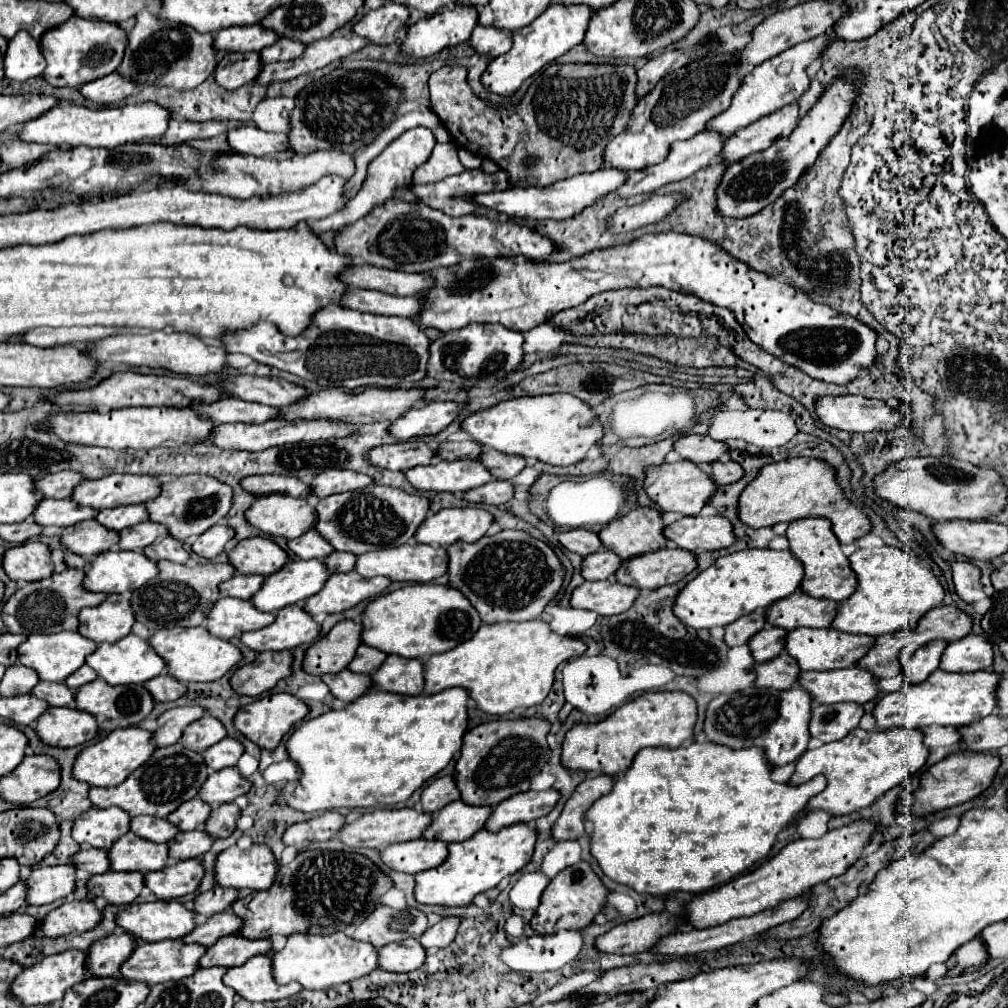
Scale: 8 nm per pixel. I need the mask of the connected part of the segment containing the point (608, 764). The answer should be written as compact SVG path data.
M648 691L638 695L636 699L624 703L622 707L618 707L612 715L608 715L606 719L598 721L598 723L576 723L564 737L562 743L562 755L560 761L566 769L572 771L600 771L608 777L614 775L622 775L622 771L626 771L636 755L636 751L644 749L644 747L670 747L676 749L682 745L682 741L690 739L694 733L694 723L696 723L696 703L688 693L680 693L680 691Z

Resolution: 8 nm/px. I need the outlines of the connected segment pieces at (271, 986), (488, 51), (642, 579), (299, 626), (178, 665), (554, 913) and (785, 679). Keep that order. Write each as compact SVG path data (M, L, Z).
M256 955L244 965L230 967L224 975L226 985L248 1001L278 1001L296 995L302 987L298 983L278 985L272 977L270 957Z
M476 27L468 39L468 45L472 45L472 49L478 55L488 55L488 57L498 57L504 55L506 51L510 51L512 47L512 39L510 33L502 31L502 29L494 29L494 27Z
M664 547L660 551L644 553L624 561L614 577L618 583L642 591L676 583L692 569L696 569L696 557L692 553L678 547Z
M290 605L276 613L272 625L258 631L242 633L240 641L256 653L284 651L284 649L290 651L304 643L310 645L318 637L318 631L320 625L316 625L300 605Z
M172 627L156 631L148 637L150 647L166 661L168 673L178 681L216 681L224 673L230 671L236 663L240 663L240 649L232 643L212 637L204 627Z
M578 861L576 865L560 871L546 887L542 901L534 911L534 917L530 919L530 927L540 935L548 935L560 929L580 931L592 923L596 913L600 913L602 905L606 903L606 895L608 895L608 889L602 885L602 881L592 871L592 867L586 861Z
M782 651L776 659L766 663L756 663L756 687L772 687L772 689L790 689L800 675L800 667L794 657Z

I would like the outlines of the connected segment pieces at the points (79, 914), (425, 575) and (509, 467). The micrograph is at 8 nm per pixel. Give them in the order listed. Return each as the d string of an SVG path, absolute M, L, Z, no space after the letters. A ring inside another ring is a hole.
M72 901L50 911L36 927L36 937L64 937L72 931L90 931L102 917L102 911L92 901Z
M406 543L400 547L390 547L390 549L358 555L354 571L362 577L382 575L382 577L388 577L390 581L428 583L428 581L432 581L432 579L436 579L448 571L448 557L446 557L446 551L442 547L434 549L434 547L422 545L422 543Z
M484 451L478 461L496 477L496 479L506 479L512 481L524 467L526 461L518 455L506 455L506 453L498 453L498 451Z

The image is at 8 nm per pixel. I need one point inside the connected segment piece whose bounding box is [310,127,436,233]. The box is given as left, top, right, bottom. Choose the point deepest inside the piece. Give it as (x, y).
(394, 166)

